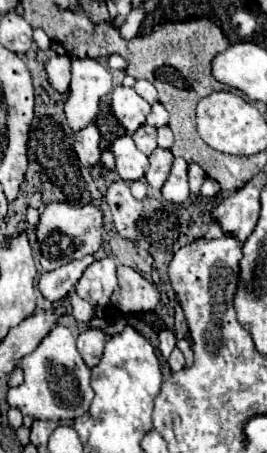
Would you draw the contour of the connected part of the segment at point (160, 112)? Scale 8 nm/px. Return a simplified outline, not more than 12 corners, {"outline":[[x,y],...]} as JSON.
{"outline":[[160,102],[152,106],[146,124],[160,128],[168,124],[168,112]]}

